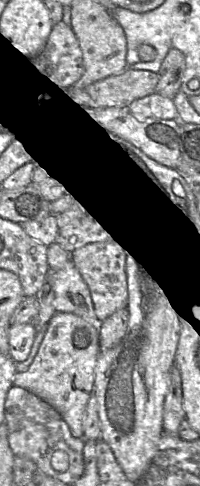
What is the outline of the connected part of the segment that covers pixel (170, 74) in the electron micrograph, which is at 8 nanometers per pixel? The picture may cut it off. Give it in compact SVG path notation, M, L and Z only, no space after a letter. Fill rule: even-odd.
M170 49L157 72L159 80L155 93L172 100L179 92L184 69L184 54L178 49Z

